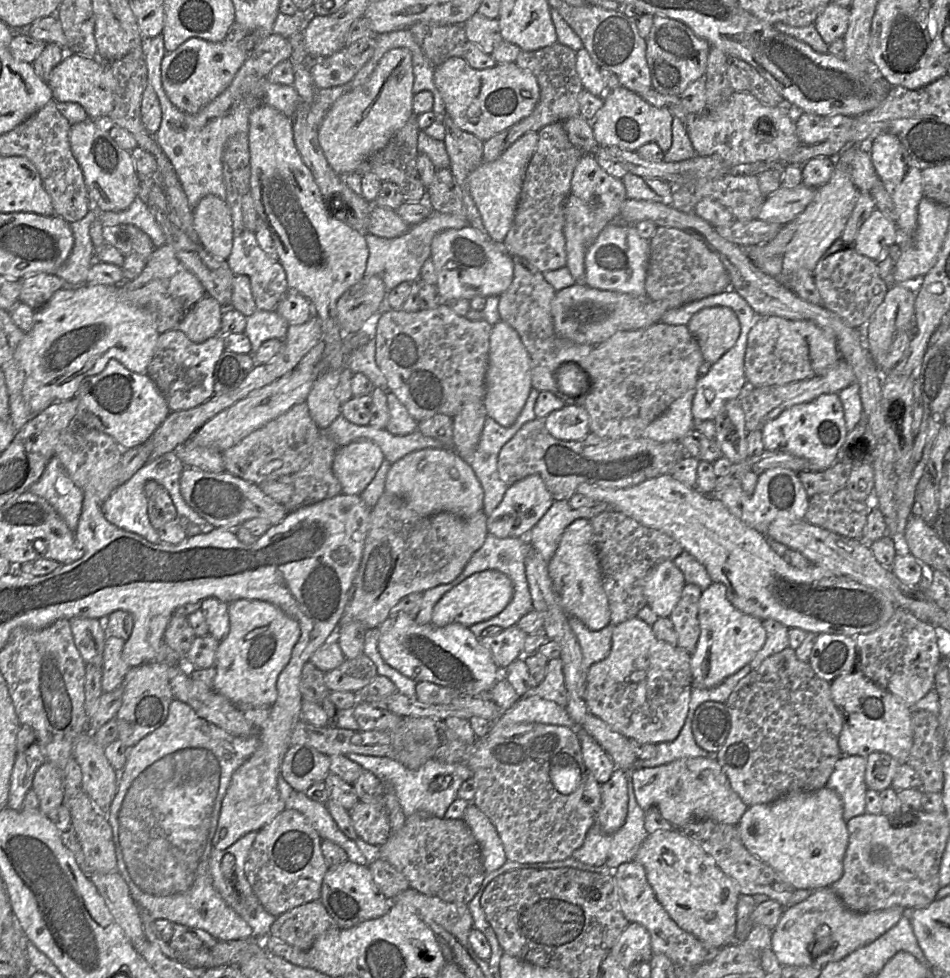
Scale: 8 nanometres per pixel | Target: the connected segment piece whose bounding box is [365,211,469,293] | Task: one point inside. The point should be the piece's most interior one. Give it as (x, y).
(395, 260)

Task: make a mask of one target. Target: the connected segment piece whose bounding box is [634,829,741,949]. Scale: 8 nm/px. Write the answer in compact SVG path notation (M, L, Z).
M679 829L657 830L648 835L634 860L643 865L658 901L681 929L709 947L722 949L733 943L739 886L695 841Z

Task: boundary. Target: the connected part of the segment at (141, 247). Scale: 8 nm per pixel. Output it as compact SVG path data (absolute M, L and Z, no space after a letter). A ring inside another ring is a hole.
M131 224L105 226L102 234L104 242L117 249L123 256L136 254L146 260L155 250L150 237Z

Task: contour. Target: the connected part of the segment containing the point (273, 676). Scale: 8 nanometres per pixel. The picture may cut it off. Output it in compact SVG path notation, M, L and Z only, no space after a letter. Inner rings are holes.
M239 599L229 606L230 631L219 643L213 689L234 705L272 706L277 697L277 680L290 661L300 637L296 620L275 605L261 600Z

